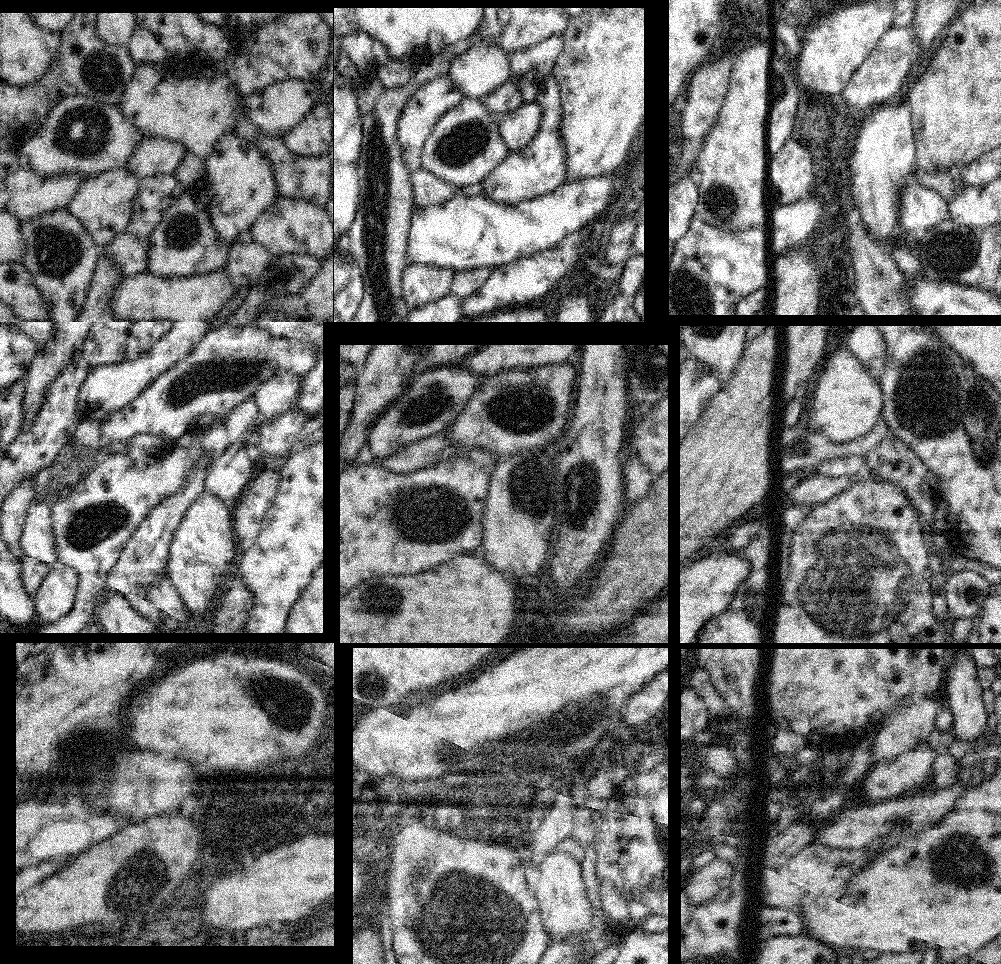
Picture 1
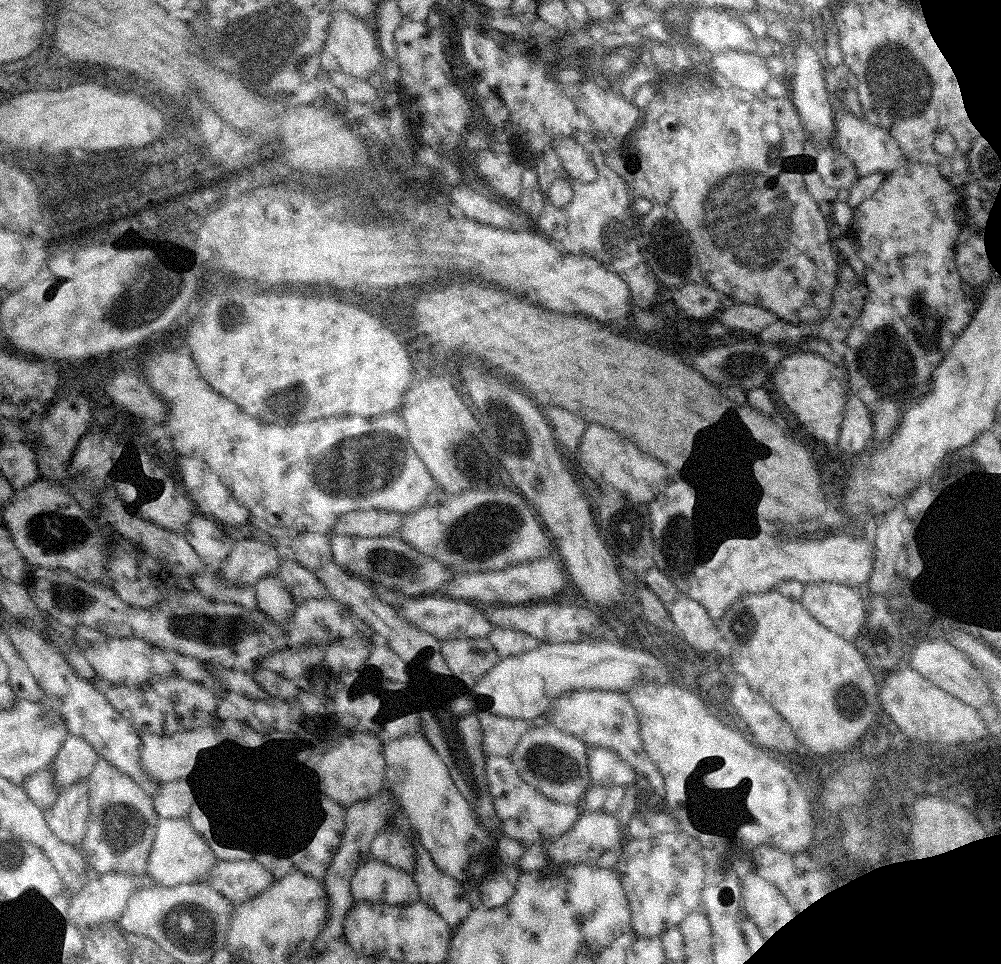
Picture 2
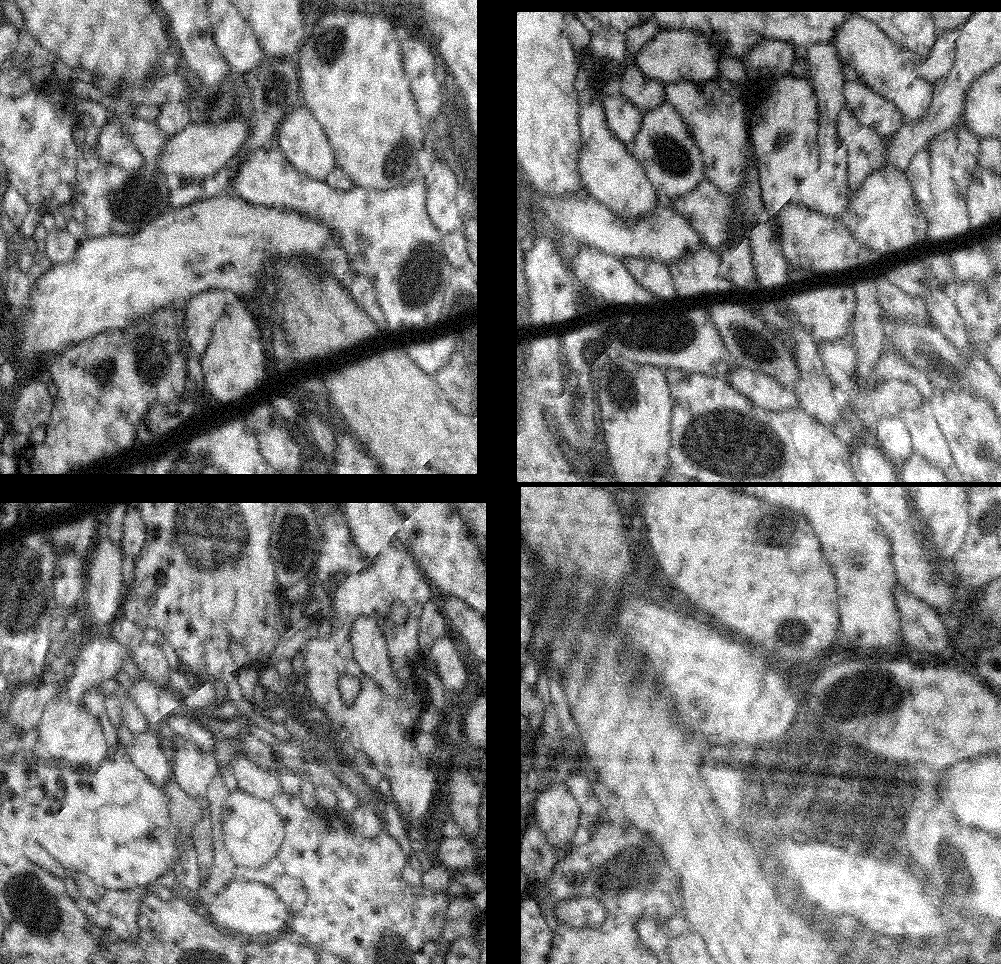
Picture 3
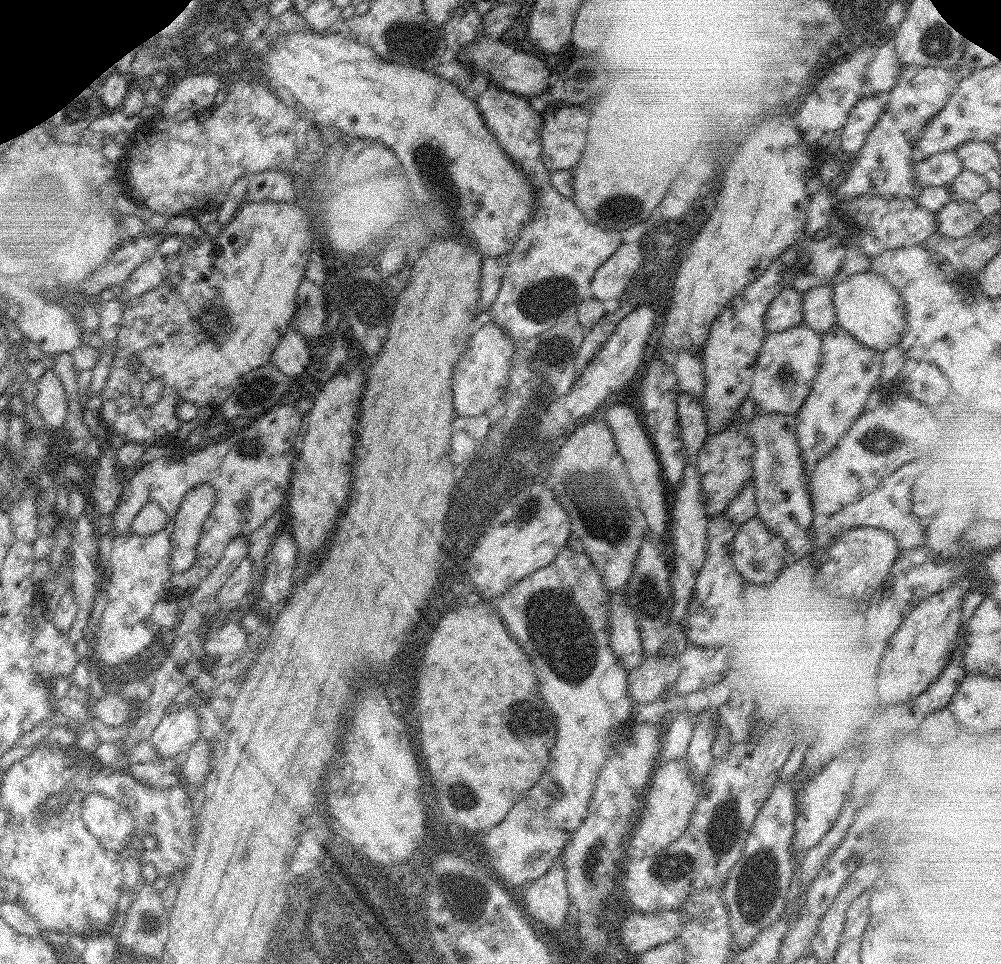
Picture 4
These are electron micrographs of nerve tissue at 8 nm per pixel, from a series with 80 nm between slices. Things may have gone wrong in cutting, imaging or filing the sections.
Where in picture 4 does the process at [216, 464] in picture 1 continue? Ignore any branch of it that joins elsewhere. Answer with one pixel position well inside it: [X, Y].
[677, 741]

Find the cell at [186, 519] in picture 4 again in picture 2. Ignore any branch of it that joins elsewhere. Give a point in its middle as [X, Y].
[576, 161]

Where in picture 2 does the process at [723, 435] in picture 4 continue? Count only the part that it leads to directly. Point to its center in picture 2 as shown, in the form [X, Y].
[466, 659]

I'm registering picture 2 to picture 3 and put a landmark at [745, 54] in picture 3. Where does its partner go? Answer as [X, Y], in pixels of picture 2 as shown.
[521, 884]

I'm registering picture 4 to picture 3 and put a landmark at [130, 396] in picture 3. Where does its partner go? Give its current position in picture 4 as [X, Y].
[263, 160]

